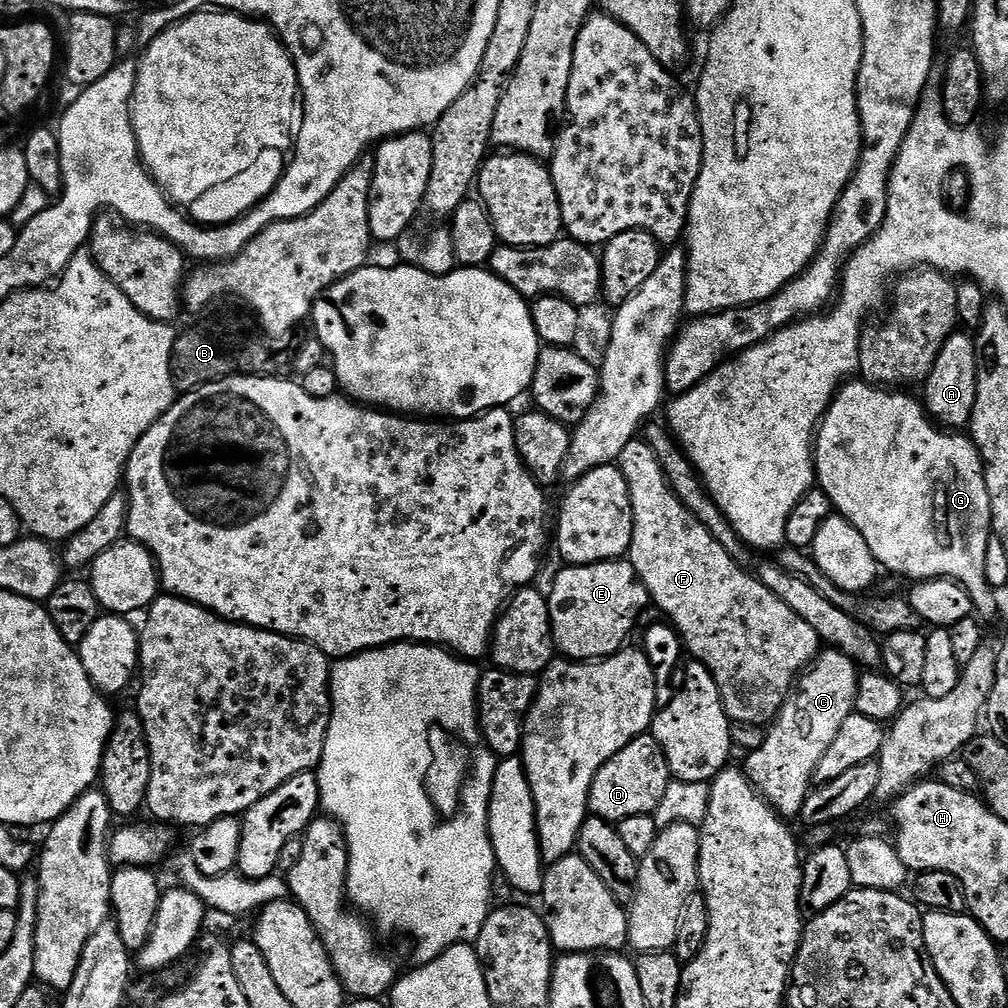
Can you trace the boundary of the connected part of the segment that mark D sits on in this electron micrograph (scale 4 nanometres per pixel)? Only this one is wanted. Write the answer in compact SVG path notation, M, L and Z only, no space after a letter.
M650 734L639 736L621 752L614 754L614 758L607 760L602 770L598 770L590 786L588 811L591 815L613 822L634 818L634 814L653 815L673 779L668 759L660 743Z

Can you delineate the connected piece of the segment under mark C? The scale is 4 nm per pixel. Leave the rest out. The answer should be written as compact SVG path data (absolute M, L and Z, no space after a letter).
M835 650L821 651L807 671L796 681L795 691L780 707L780 715L767 729L768 737L761 742L760 749L749 754L746 765L749 780L755 784L756 791L771 804L772 809L781 816L793 818L792 816L799 817L803 813L808 793L814 788L818 762L822 762L826 750L830 750L830 742L838 738L838 730L842 730L842 722L846 722L846 718L850 718L856 712L859 681L858 665L850 657Z

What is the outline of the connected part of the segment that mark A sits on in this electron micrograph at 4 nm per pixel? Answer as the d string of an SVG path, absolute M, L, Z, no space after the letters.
M957 330L952 333L950 338L946 338L946 346L942 346L942 354L938 354L938 362L934 362L934 370L930 370L930 374L928 375L927 380L923 381L922 389L924 388L924 396L922 395L922 403L924 406L924 411L928 413L929 416L932 417L933 421L939 427L945 430L964 430L971 425L972 415L974 414L974 398L978 398L978 374L976 371L978 370L978 358L976 357L976 342L975 339L971 335L968 336L963 330Z

